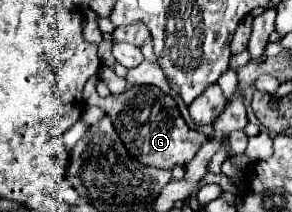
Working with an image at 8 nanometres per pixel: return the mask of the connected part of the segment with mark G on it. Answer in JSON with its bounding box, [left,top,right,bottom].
[85,79,207,169]

